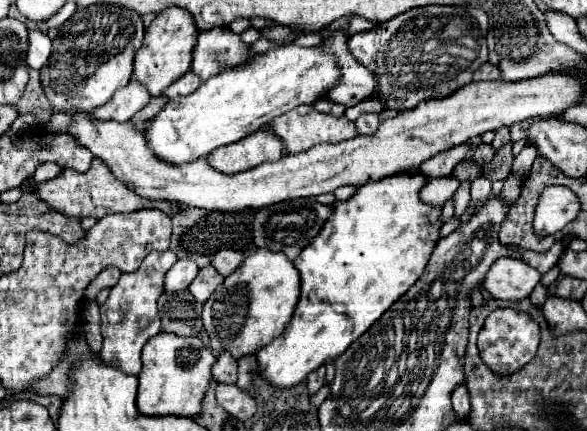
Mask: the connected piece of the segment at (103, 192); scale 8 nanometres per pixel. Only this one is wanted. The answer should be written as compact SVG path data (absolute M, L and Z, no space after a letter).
M93 159L91 167L85 173L79 173L75 169L63 169L57 177L37 183L33 187L33 195L41 199L45 205L49 205L53 211L59 211L65 217L71 219L83 219L83 217L95 217L101 219L107 213L131 213L139 209L161 209L165 213L175 213L177 205L167 201L149 201L135 195L131 189L127 189L101 159Z

